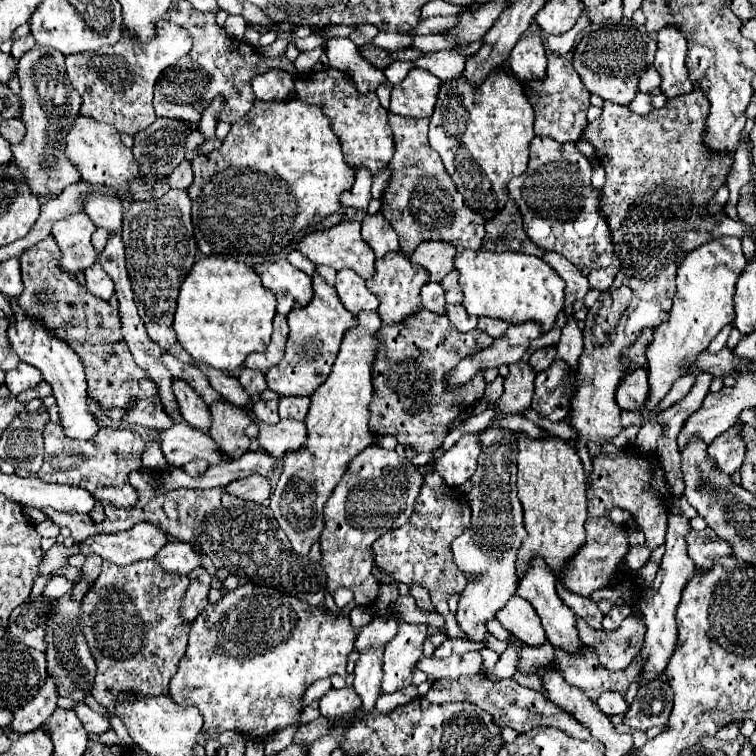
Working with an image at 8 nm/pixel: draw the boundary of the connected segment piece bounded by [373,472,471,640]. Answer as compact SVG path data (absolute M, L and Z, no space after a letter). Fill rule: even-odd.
M435 472L425 474L425 482L409 522L397 530L385 532L379 540L373 542L375 564L383 572L391 574L395 582L403 582L407 586L411 584L423 586L429 592L433 606L445 620L447 636L469 640L467 634L459 628L455 616L449 612L447 600L451 594L463 591L463 586L467 584L467 576L459 574L459 568L451 558L451 542L455 540L455 536L463 534L463 530L469 526L471 509L464 493L449 486L443 486L441 480L443 478L439 478L439 474Z

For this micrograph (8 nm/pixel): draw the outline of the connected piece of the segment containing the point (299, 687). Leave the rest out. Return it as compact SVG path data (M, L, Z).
M247 582L237 590L223 594L219 602L207 604L193 622L187 654L179 662L177 674L171 678L169 694L179 706L199 708L205 720L203 728L213 740L225 730L263 740L273 734L273 730L277 732L299 722L303 712L301 698L315 680L333 674L347 678L347 656L355 650L355 640L357 628L351 626L347 614L333 614L279 590Z

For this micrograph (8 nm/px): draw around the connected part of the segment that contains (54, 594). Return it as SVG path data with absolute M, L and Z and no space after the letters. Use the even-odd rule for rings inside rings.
M64 576L52 577L44 588L42 596L51 601L60 598L73 589L73 582Z

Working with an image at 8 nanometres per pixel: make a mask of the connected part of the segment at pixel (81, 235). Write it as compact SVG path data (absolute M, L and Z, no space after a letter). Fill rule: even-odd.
M83 212L71 214L53 226L53 238L61 250L61 266L67 272L87 270L97 262L97 252L91 244L95 224Z

